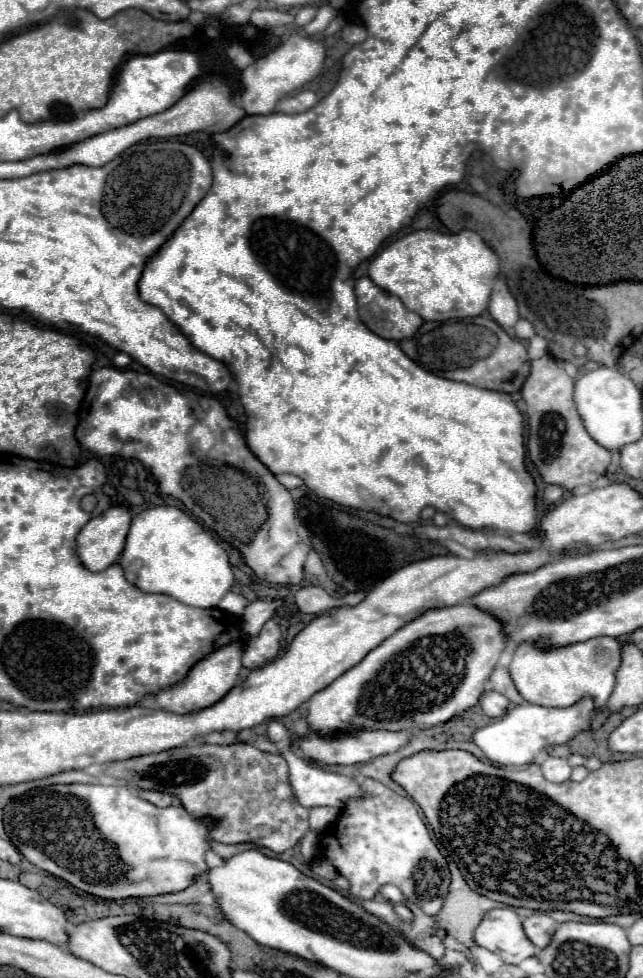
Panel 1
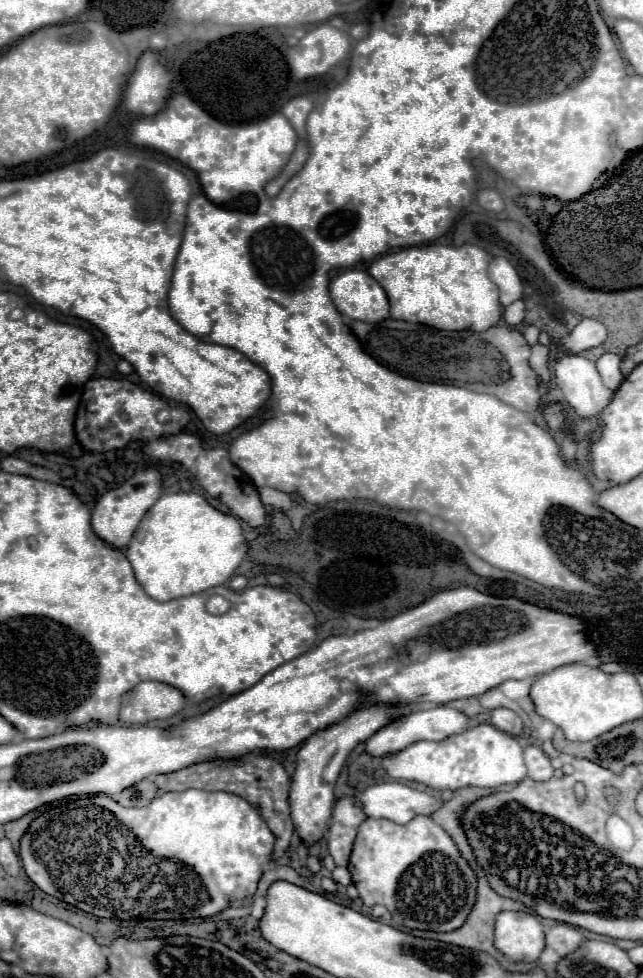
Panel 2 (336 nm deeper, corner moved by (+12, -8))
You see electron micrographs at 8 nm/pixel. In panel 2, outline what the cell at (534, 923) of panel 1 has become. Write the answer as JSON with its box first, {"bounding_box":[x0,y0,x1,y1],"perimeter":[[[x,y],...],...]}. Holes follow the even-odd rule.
{"bounding_box":[546,924,584,956],"perimeter":[[[556,924],[546,930],[546,946],[556,950],[560,956],[576,950],[582,940],[584,936],[580,934],[580,928],[574,928],[570,924]]]}

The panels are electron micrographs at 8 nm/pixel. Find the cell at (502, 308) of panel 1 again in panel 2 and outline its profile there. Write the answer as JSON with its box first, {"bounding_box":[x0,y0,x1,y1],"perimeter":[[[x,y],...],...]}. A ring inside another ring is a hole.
{"bounding_box":[488,258,522,306],"perimeter":[[[492,258],[488,266],[488,278],[498,286],[502,306],[510,306],[522,296],[520,276],[506,258]]]}

